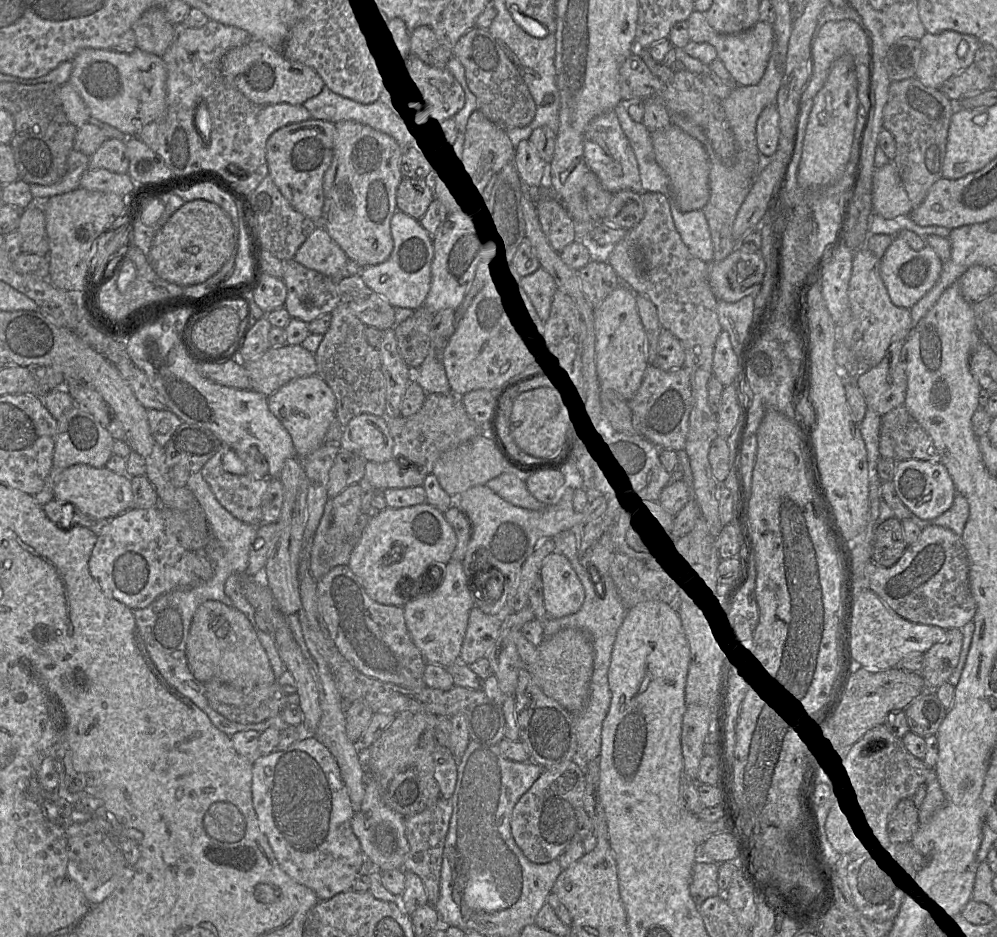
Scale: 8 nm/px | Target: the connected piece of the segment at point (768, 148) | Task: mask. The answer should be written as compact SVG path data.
M773 103L761 111L756 125L757 147L763 158L771 158L776 153L779 135L779 113Z

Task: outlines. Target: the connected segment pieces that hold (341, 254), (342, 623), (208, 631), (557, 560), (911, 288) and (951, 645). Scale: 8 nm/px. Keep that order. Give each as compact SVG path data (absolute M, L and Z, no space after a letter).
M315 228L296 251L293 259L306 268L338 280L343 276L360 274L360 268L348 259L345 252L329 236L324 228Z
M348 565L335 566L316 580L316 591L320 612L330 636L340 653L352 666L362 674L382 682L393 683L409 689L420 689L426 686L423 674L427 661L412 641L405 624L402 606L383 605L372 600Z
M208 600L202 603L198 607L198 609L196 610L193 616L189 634L188 634L187 643L186 643L187 662L193 676L201 683L206 683L210 680L218 680L222 683L229 684L237 689L252 689L259 685L270 685L274 683L276 681L276 678L274 676L267 653L257 637L256 630L259 630L256 627L256 625L253 626L251 622L249 621L249 619L241 611L237 610L235 607L227 606L215 600Z
M559 552L550 554L539 575L543 582L544 607L549 617L561 618L581 608L585 590L566 556Z
M893 237L892 243L880 260L880 275L892 303L898 307L910 309L938 281L943 261L929 245L920 250L914 250L902 238Z
M949 629L946 631L945 640L934 644L924 654L924 668L920 674L924 678L928 691L934 691L948 682L959 662L962 642L962 630Z

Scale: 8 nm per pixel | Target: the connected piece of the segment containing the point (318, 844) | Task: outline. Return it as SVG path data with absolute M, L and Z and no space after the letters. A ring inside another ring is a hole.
M304 734L300 739L291 744L283 751L273 751L267 755L261 755L254 763L252 768L252 802L256 812L258 821L261 824L264 834L268 839L268 843L274 853L274 856L280 868L295 882L308 887L318 897L319 901L328 900L333 896L352 890L352 884L355 877L360 872L361 865L364 862L364 853L361 849L359 840L355 836L351 821L354 816L354 809L352 807L347 788L342 780L338 764L329 750L317 740L314 734Z

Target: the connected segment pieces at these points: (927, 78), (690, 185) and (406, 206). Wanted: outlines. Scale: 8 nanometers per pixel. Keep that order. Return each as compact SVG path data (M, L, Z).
M945 30L939 34L926 32L920 39L922 55L918 62L915 76L926 86L939 88L943 82L974 63L974 57L981 42L970 34Z
M672 124L650 134L656 160L669 179L671 190L680 210L682 212L702 210L710 195L710 163L703 144Z
M402 178L396 191L397 210L420 220L430 203L434 191L430 180Z

